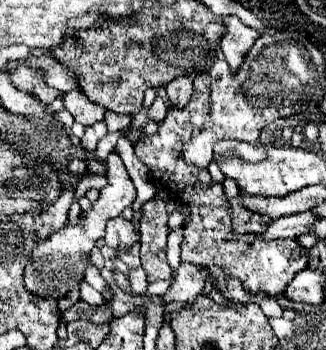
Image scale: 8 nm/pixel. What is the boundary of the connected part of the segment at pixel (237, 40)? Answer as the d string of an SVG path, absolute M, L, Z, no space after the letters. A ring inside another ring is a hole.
M224 16L222 20L226 26L226 32L220 40L220 46L226 56L226 62L236 70L242 64L244 54L252 48L252 44L256 42L256 38L260 34L254 28L242 24L240 18L236 18L236 16Z

